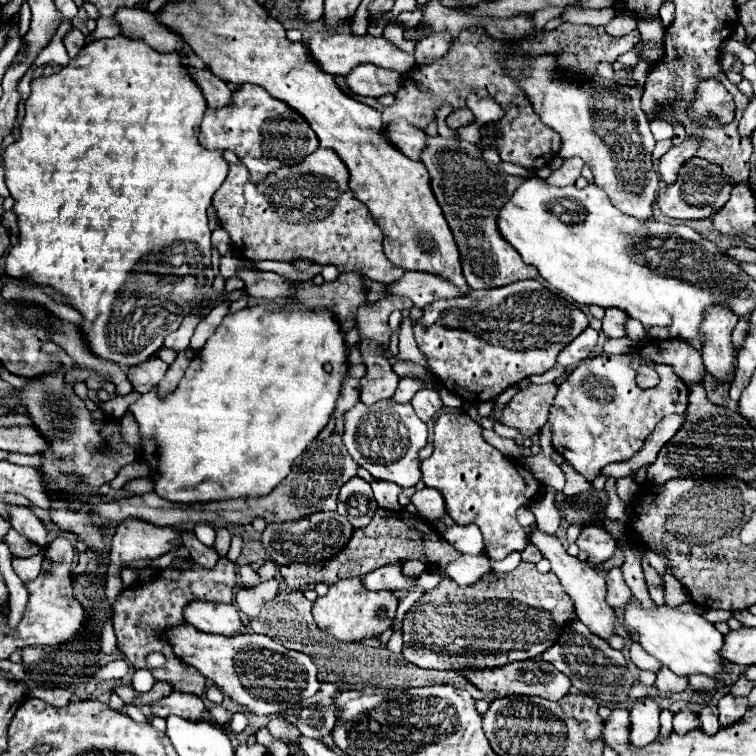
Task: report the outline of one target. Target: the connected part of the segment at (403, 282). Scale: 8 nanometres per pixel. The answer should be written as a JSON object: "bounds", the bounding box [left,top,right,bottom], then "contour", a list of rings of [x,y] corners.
{"bounds":[386,272,460,308],"contour":[[[406,272],[400,280],[386,286],[386,294],[408,296],[418,308],[424,308],[440,298],[460,296],[442,278],[432,278],[432,274],[424,272]]]}

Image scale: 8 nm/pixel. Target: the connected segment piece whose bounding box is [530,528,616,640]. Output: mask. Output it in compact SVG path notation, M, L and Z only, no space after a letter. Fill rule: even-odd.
M538 528L530 530L530 542L542 552L542 556L546 560L550 560L552 564L552 572L558 576L558 580L562 582L564 590L568 592L568 596L572 596L574 606L576 606L576 614L580 618L582 624L586 624L594 634L598 634L600 638L608 640L610 636L614 636L614 610L606 604L606 574L604 572L596 572L588 562L582 562L574 556L570 556L566 552L566 548L562 546L562 542L554 536L554 534L546 534Z

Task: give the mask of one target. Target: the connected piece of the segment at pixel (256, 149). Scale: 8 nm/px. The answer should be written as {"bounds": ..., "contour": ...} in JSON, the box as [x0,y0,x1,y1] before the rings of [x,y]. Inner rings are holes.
{"bounds":[198,84,318,182],"contour":[[[244,84],[234,94],[228,106],[220,110],[208,108],[204,120],[200,124],[198,142],[208,150],[230,150],[234,152],[240,162],[248,168],[250,180],[260,182],[272,170],[280,166],[292,166],[304,160],[318,148],[318,138],[300,118],[300,114],[292,112],[284,102],[272,100],[268,92],[260,86]]]}

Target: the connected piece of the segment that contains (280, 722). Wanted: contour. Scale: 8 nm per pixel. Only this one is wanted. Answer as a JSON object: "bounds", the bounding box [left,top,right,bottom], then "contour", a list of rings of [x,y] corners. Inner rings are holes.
{"bounds":[268,718,300,742],"contour":[[[272,718],[270,720],[270,724],[268,724],[268,730],[272,732],[272,736],[276,736],[276,738],[280,738],[280,740],[284,740],[284,742],[298,742],[298,736],[300,734],[296,734],[296,730],[292,730],[292,726],[288,726],[288,722],[284,722],[284,718]]]}

